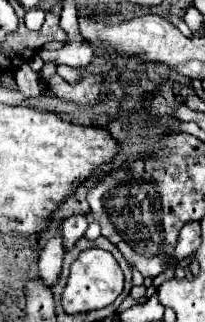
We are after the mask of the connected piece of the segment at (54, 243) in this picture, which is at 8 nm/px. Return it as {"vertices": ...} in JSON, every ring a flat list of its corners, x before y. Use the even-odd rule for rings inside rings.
{"vertices":[[55,236,53,240,47,242,47,246,43,248,43,252,39,256,39,272,41,272,41,278,47,288,53,288,53,282,57,282,61,276,63,254,65,254,65,250,61,244,61,236]]}

